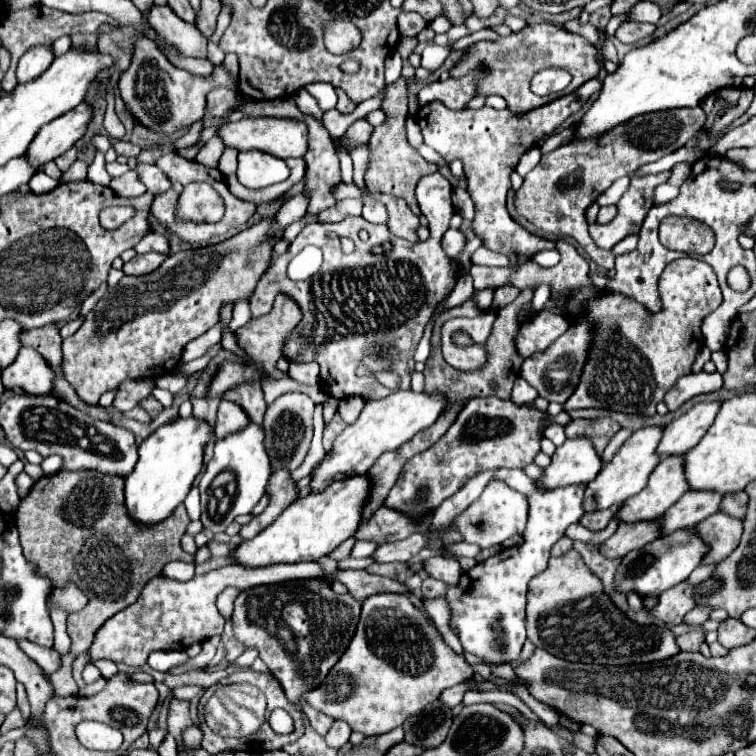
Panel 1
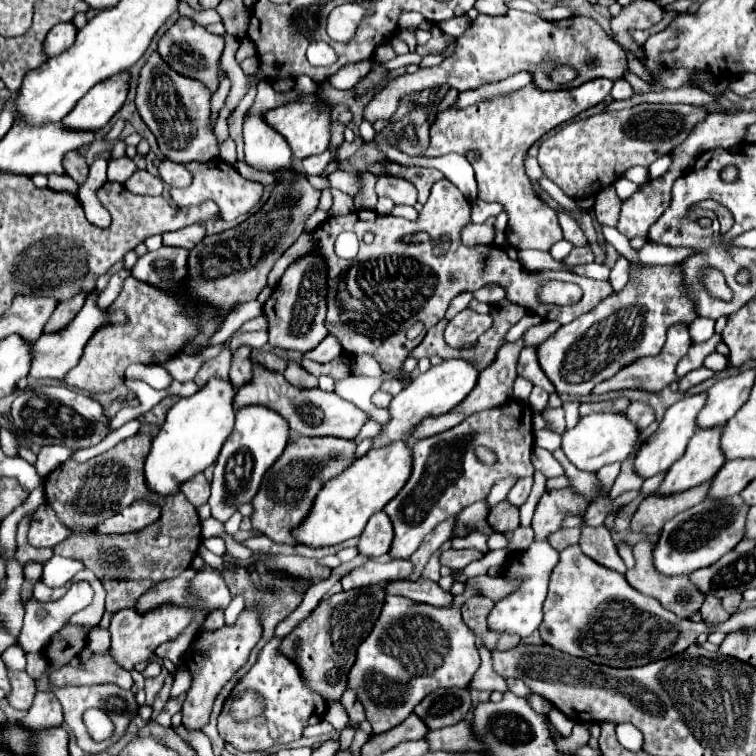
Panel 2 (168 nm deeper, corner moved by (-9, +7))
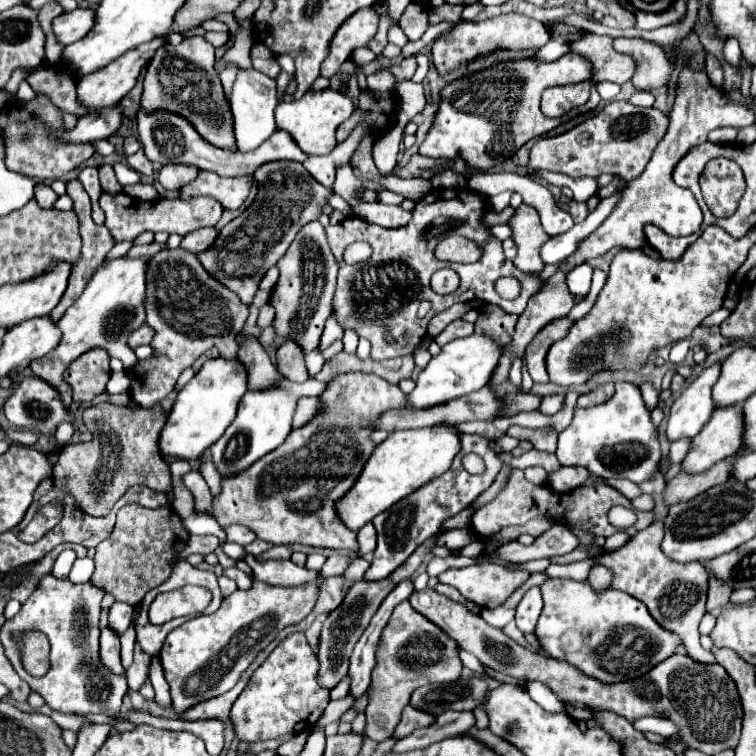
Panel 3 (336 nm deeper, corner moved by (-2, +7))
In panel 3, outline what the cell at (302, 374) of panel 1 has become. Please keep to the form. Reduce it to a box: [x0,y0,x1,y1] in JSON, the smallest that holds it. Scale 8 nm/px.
[321,316,343,350]

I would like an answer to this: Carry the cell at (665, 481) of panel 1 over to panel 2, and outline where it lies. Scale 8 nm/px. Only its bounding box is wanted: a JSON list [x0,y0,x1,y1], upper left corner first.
[656,428,724,496]

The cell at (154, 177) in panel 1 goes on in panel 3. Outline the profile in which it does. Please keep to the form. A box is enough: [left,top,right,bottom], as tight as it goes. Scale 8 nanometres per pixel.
[159,164,199,190]

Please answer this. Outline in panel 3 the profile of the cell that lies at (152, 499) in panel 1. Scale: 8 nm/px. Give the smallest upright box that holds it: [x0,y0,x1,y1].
[159,358,247,458]

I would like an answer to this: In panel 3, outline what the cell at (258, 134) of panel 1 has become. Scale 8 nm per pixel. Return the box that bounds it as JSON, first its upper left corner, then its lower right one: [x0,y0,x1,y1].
[275,90,353,156]

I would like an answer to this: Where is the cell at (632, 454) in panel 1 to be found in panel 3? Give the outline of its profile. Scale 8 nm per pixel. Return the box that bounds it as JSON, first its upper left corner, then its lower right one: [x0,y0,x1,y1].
[667,362,721,442]

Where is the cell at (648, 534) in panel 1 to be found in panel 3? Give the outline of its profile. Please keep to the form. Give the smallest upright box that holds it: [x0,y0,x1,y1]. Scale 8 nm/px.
[665,456,737,504]

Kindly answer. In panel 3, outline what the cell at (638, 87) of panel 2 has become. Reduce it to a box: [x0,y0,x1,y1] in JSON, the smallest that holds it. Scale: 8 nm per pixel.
[629,90,655,107]

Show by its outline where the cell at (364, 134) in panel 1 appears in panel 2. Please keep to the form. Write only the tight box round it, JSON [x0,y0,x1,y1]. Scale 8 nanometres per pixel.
[364,10,628,124]

